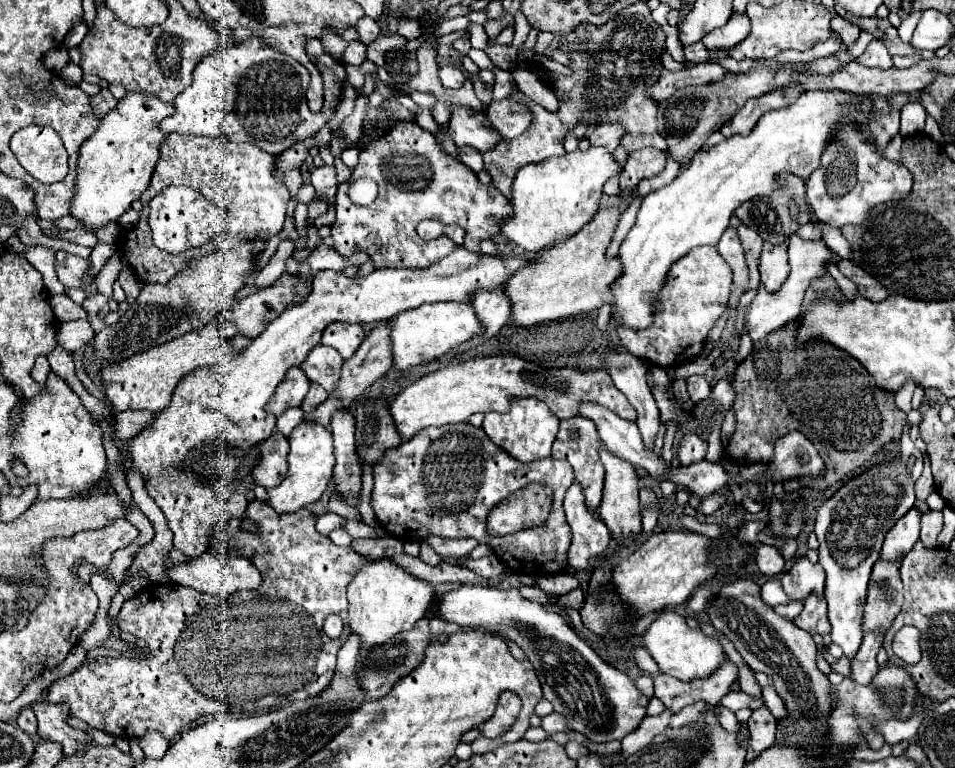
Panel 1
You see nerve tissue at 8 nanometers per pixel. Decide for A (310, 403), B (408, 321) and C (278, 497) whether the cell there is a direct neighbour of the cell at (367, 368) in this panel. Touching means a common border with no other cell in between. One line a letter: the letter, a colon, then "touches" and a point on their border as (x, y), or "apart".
A: touches (319, 405)
B: touches (392, 343)
C: touches (318, 423)

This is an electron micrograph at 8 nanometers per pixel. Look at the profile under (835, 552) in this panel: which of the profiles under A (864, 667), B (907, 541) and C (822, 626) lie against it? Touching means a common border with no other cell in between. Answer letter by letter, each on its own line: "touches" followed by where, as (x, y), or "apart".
A: touches (859, 646)
B: touches (891, 528)
C: touches (827, 613)

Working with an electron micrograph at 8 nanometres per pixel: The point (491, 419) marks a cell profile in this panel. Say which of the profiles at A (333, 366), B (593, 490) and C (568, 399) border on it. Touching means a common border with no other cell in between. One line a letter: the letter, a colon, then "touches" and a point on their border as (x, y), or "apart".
A: apart
B: touches (555, 438)
C: touches (525, 397)

